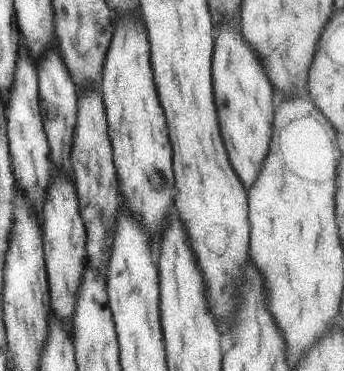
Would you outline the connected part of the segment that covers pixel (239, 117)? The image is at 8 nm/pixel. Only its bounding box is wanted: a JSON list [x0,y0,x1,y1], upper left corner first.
[212,20,272,188]

